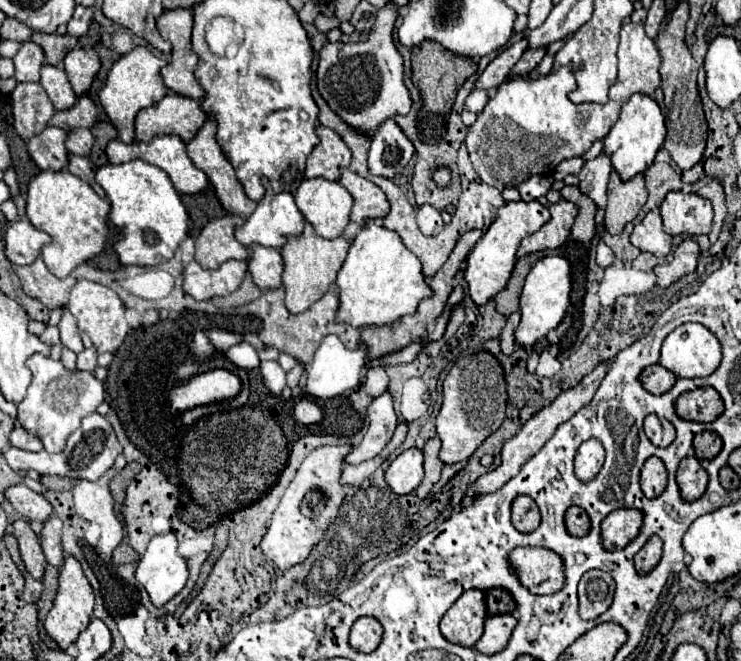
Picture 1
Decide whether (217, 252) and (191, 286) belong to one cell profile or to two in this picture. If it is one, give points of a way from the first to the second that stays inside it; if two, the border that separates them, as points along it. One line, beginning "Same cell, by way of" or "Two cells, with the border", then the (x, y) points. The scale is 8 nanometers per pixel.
Two cells, with the border (195, 261), (207, 270), (220, 268), (221, 264), (225, 264), (229, 260), (248, 261)

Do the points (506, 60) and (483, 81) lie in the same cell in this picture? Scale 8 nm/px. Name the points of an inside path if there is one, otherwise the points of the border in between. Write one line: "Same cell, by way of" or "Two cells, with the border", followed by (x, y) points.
Same cell, by way of (493, 68)

